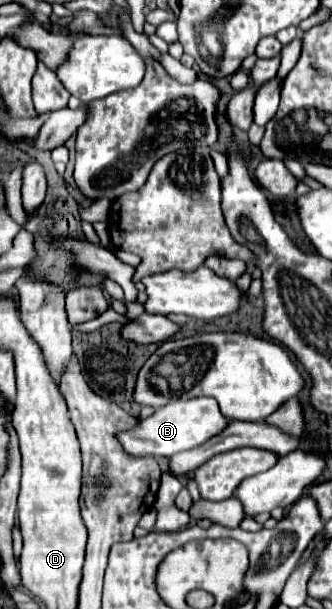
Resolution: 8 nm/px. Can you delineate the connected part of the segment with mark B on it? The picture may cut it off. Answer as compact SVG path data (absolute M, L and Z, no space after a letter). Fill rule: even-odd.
M196 397L188 401L176 401L172 405L166 405L164 409L158 409L154 415L140 421L136 427L124 433L116 433L116 439L130 457L170 457L174 453L202 445L210 437L218 435L226 425L228 419L222 417L216 399Z

